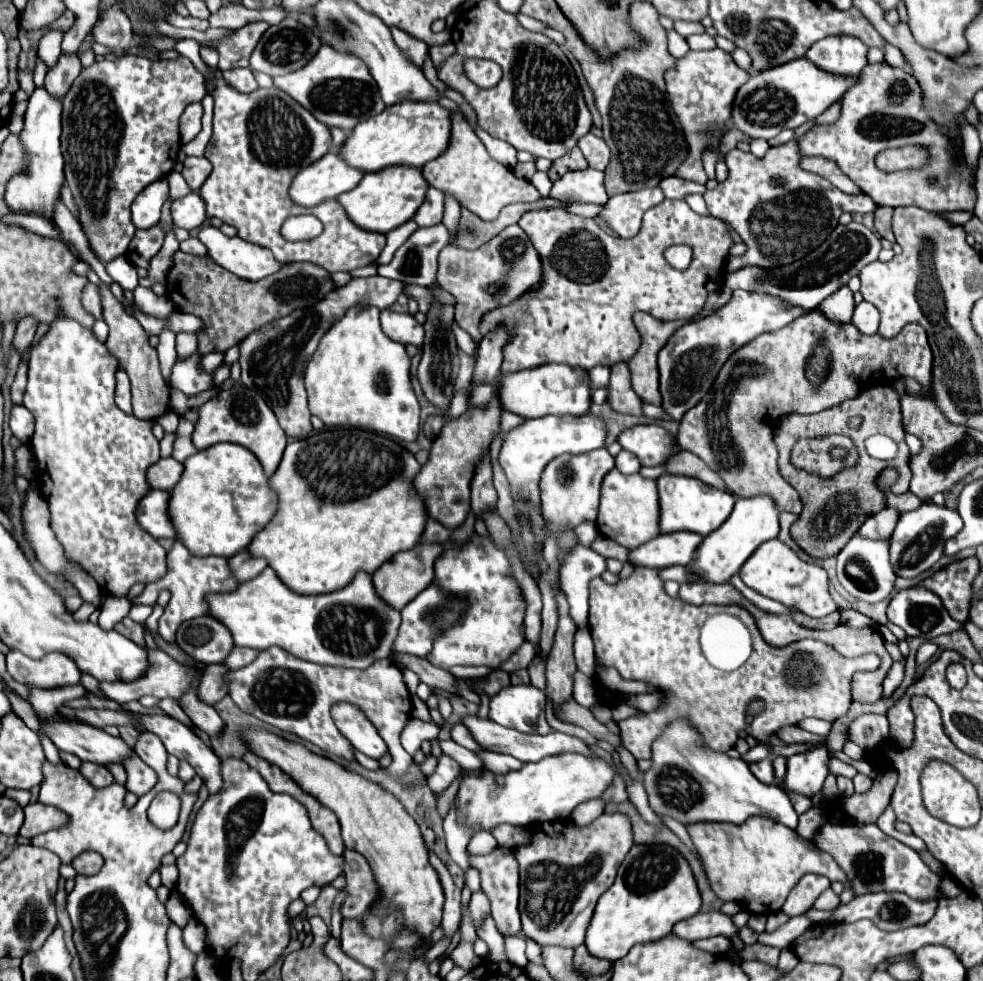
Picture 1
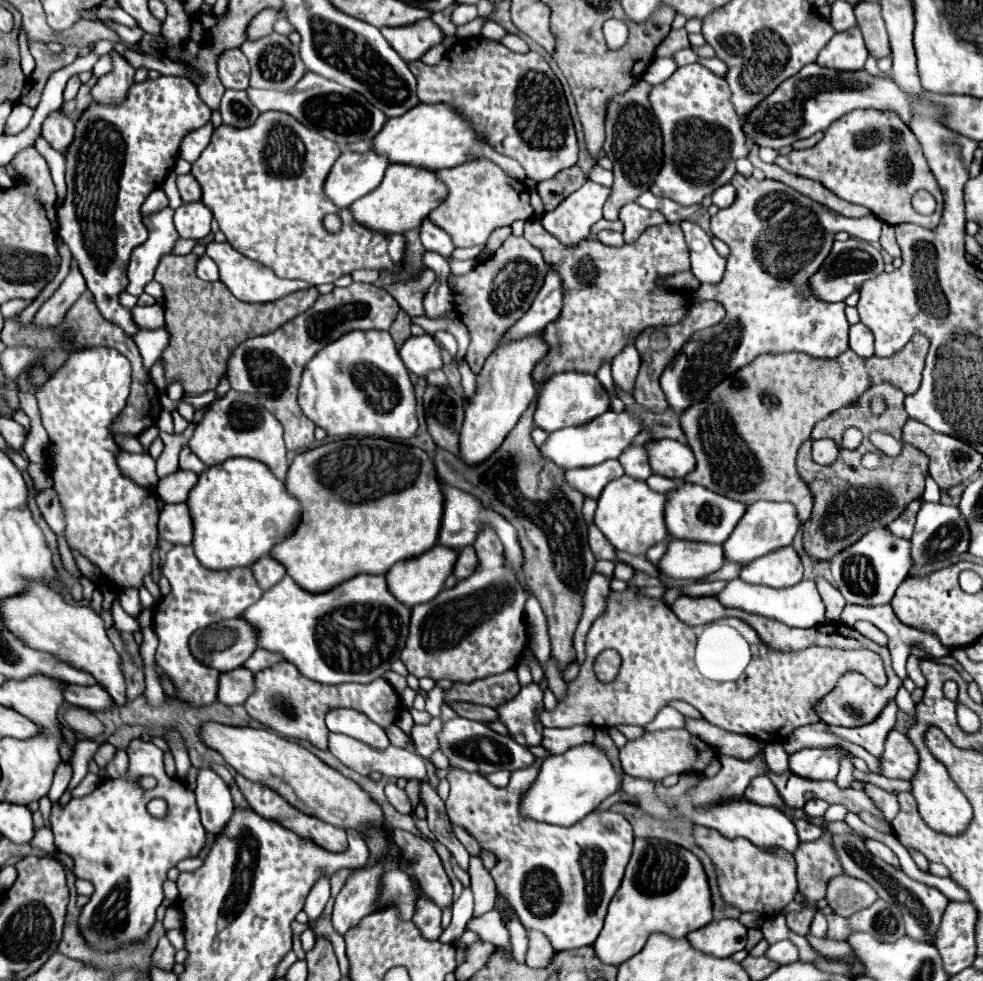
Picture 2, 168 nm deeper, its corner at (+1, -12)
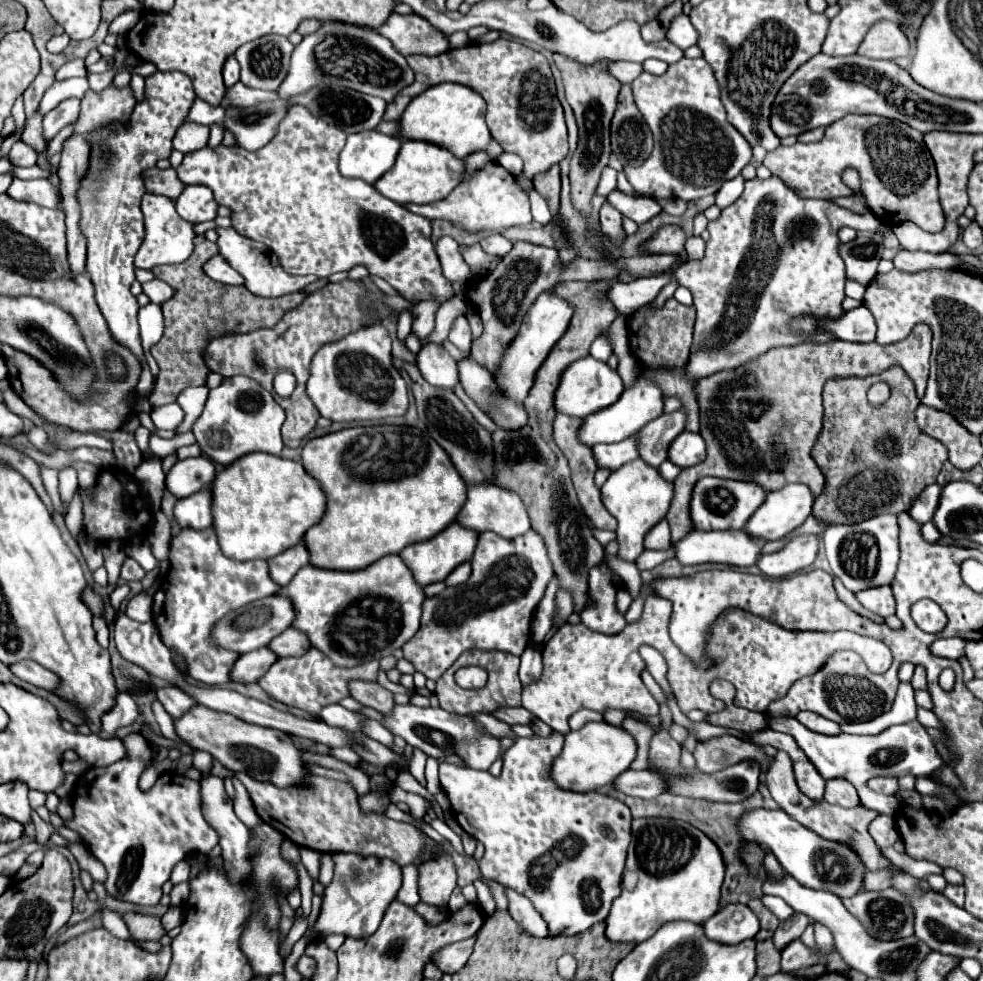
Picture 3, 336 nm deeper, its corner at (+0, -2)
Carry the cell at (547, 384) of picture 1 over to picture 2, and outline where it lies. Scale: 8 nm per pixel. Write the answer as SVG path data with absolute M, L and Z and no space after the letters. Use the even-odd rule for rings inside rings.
M554 374L546 382L538 386L536 398L536 412L534 412L534 426L542 428L544 432L554 432L566 426L582 426L592 418L604 414L610 406L610 396L604 386L590 374Z

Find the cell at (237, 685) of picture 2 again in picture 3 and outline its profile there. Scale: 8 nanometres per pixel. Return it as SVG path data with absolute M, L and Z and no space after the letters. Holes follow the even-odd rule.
M259 648L249 654L241 654L235 662L231 674L235 682L257 682L277 660L277 654L269 648Z

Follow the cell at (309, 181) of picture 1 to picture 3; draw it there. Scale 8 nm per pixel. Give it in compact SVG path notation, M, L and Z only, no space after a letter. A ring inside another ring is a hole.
M377 130L351 134L341 150L339 170L347 178L361 178L375 184L395 164L399 148L401 142L397 138Z

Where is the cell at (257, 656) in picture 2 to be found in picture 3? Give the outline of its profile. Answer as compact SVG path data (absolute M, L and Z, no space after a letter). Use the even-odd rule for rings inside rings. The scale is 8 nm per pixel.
M289 628L277 638L273 638L269 642L269 648L277 656L303 656L311 648L311 644L305 632L297 632L297 628Z

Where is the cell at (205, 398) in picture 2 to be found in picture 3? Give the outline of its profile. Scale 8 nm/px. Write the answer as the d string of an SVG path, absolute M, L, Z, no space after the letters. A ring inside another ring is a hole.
M197 386L197 388L185 388L185 392L181 392L181 396L177 398L177 404L183 408L185 412L185 418L183 422L179 424L179 428L175 430L177 434L181 432L189 432L193 422L201 416L203 412L203 406L205 406L205 400L207 400L207 388L205 386Z

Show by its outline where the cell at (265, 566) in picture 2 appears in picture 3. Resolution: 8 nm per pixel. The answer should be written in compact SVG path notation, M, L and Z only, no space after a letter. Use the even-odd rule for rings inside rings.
M297 544L297 546L281 552L279 556L275 556L267 562L269 562L269 568L271 568L271 578L279 586L285 586L293 580L293 576L297 574L297 570L301 566L309 564L309 552L307 552L305 544Z

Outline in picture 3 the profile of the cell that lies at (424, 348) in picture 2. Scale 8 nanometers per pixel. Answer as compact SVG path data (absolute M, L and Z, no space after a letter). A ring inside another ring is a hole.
M439 344L423 346L417 354L417 366L423 378L437 388L453 390L459 384L457 360Z

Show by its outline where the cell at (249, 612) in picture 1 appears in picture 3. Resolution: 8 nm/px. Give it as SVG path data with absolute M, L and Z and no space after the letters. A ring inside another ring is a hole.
M399 554L383 556L371 566L355 572L337 572L305 566L295 574L289 586L279 590L279 594L289 596L293 600L297 614L293 626L303 630L309 636L311 644L325 652L337 666L357 666L367 660L379 660L383 656L393 654L395 648L401 648L417 632L421 604L425 600L423 588L415 582L413 572L407 568Z

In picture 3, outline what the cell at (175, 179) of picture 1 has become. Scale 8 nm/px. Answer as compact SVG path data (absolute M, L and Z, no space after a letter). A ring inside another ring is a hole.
M145 194L141 202L141 212L145 220L145 238L135 256L135 266L151 270L153 266L159 266L159 264L185 262L193 252L195 232L193 232L193 224L189 224L177 214L175 202L171 198L163 198L157 194Z

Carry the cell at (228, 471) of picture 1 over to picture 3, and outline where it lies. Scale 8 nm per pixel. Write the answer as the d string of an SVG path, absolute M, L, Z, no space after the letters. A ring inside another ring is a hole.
M261 452L243 456L235 464L229 464L213 480L213 526L219 536L219 546L227 558L233 560L269 560L283 550L299 544L305 532L321 522L325 514L325 492L313 476L309 476L301 462L277 458Z

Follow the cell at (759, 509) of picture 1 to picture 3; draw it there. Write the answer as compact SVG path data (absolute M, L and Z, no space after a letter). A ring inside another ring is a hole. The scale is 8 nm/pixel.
M789 484L777 492L769 492L745 530L765 540L781 540L807 520L813 502L815 496L805 484Z

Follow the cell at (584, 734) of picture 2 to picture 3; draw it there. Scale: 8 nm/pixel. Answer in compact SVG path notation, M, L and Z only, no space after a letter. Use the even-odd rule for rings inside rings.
M553 732L549 738L517 738L503 754L501 776L473 770L467 766L441 764L439 780L447 794L453 818L459 826L485 844L485 854L479 860L483 878L495 880L503 886L527 896L543 920L549 924L549 934L579 934L595 922L603 922L611 910L613 900L621 894L621 874L625 868L627 846L631 842L631 812L629 808L607 794L597 792L563 792L549 780L549 768L563 748L563 736Z

